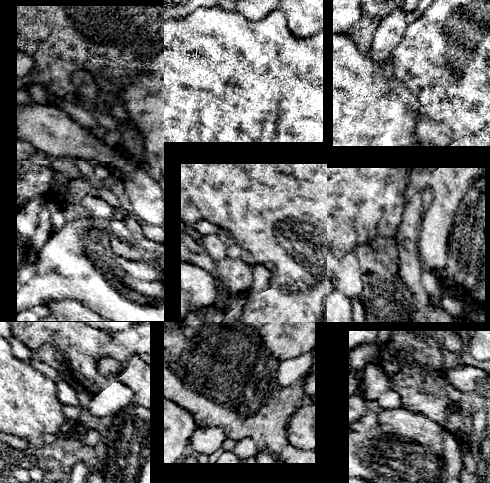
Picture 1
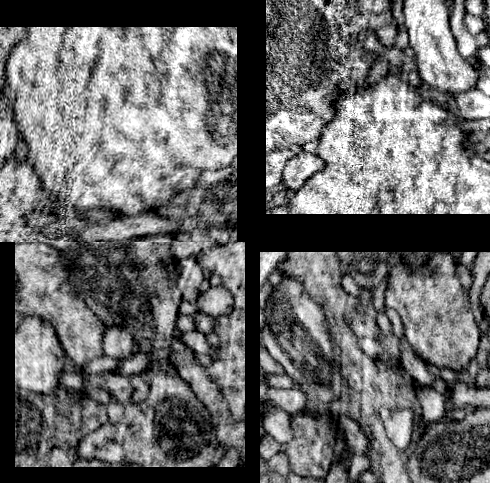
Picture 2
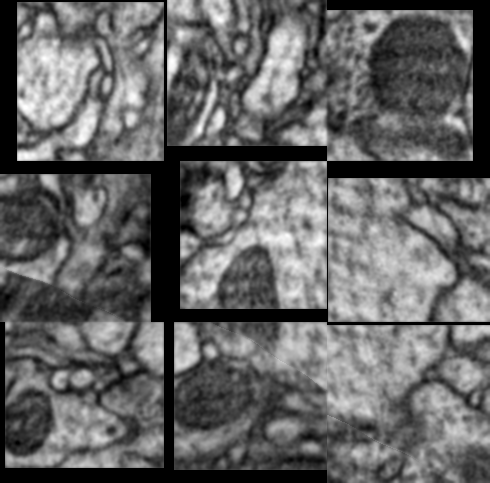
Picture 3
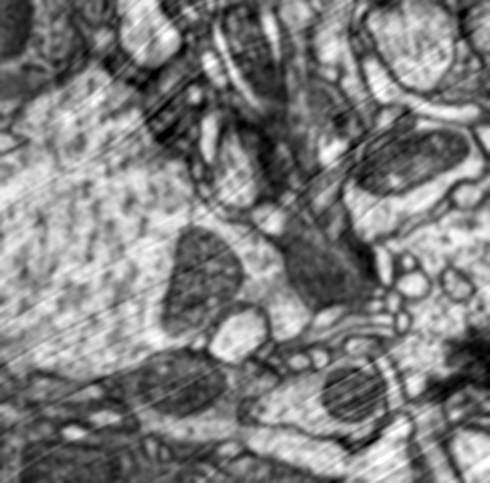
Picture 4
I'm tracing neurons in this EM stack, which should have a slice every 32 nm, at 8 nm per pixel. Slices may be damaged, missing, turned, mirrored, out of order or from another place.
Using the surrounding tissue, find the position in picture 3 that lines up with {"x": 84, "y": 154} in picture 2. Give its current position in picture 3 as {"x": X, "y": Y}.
{"x": 371, "y": 370}

